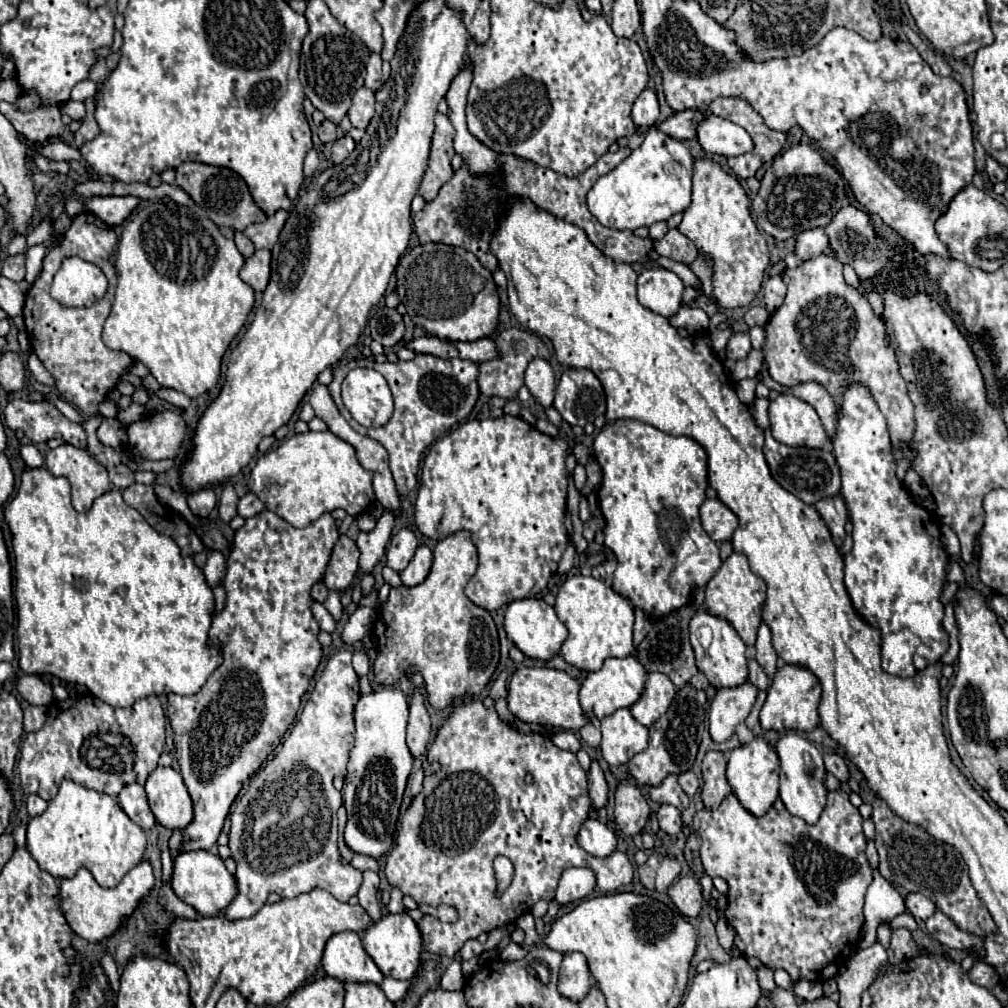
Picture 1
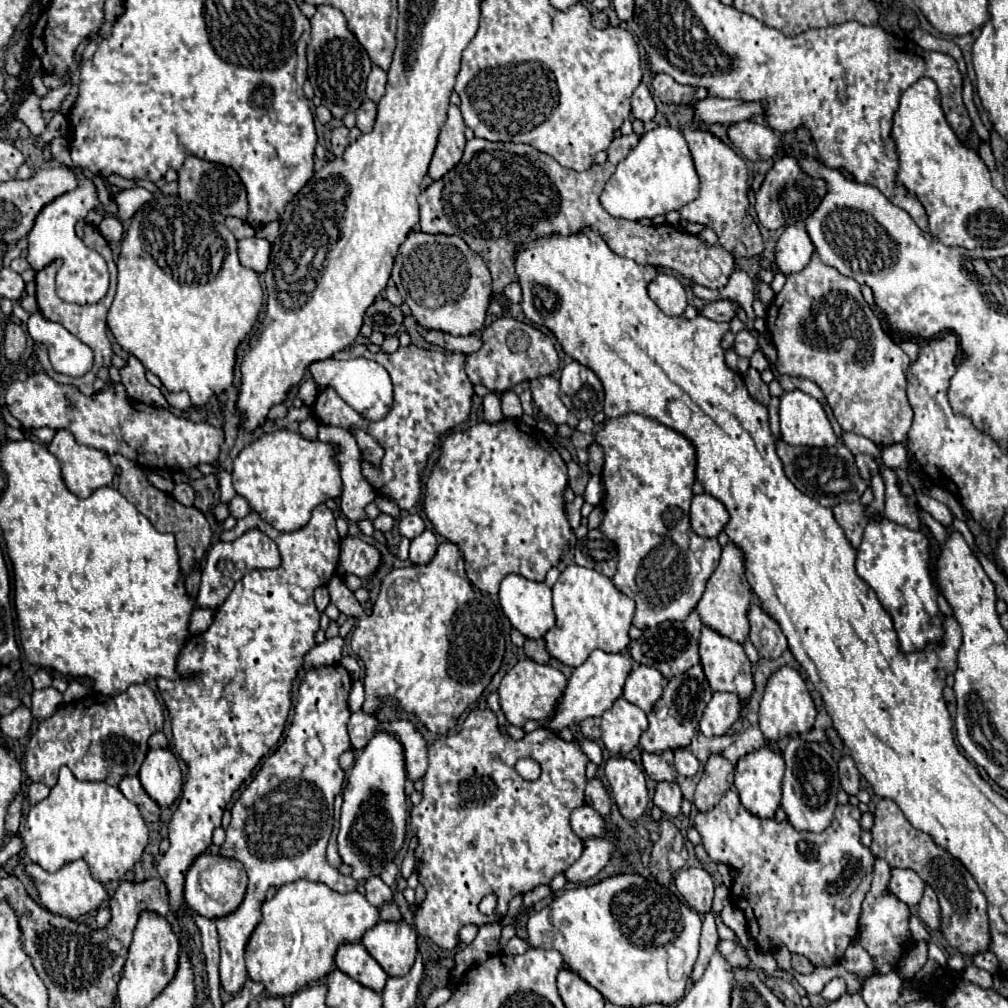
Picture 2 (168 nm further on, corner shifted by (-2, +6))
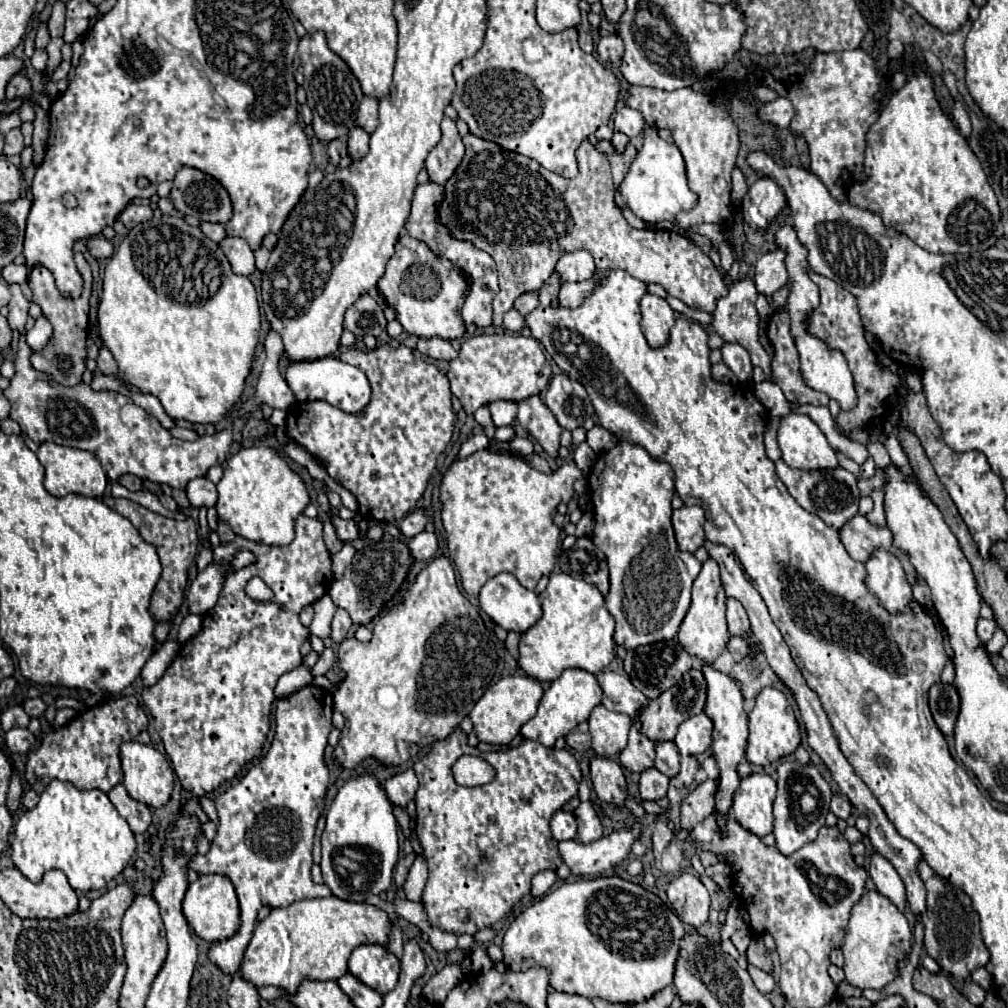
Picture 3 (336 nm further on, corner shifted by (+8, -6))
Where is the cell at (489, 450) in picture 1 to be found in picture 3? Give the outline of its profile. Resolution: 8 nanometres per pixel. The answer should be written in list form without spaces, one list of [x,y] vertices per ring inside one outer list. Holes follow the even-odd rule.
[[[482,449],[466,459],[454,461],[440,483],[440,517],[448,537],[448,553],[456,563],[462,587],[468,595],[478,597],[482,585],[498,573],[512,573],[526,589],[534,589],[542,575],[550,575],[560,545],[560,527],[554,523],[554,513],[560,501],[572,497],[572,485],[580,471],[572,461],[562,465],[562,473],[544,475],[524,461],[520,455],[496,453]]]

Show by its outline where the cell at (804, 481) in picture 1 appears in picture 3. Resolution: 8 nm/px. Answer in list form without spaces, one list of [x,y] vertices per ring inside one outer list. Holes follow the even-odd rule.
[[[778,459],[776,461],[776,475],[786,485],[788,493],[796,499],[796,503],[800,507],[804,507],[806,511],[818,515],[826,525],[830,525],[834,529],[840,529],[850,517],[854,517],[858,513],[860,493],[858,493],[856,477],[850,471],[842,469],[842,467],[802,471],[802,469],[792,469],[782,459]]]

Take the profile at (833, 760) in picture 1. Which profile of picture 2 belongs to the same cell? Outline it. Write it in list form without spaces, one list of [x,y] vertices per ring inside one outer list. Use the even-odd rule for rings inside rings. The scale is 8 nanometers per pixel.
[[[844,757],[844,759],[838,763],[838,771],[840,771],[842,789],[844,789],[848,795],[858,795],[858,789],[860,789],[860,773],[858,773],[854,761],[852,761],[850,757]]]

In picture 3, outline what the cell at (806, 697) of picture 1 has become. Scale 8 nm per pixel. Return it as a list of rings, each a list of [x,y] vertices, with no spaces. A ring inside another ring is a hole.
[[[764,687],[758,697],[756,697],[756,705],[748,715],[748,747],[746,747],[746,759],[752,765],[770,765],[772,761],[778,761],[784,755],[790,755],[796,751],[796,747],[800,745],[800,727],[798,721],[794,717],[794,709],[788,703],[786,695],[776,689],[776,687]]]

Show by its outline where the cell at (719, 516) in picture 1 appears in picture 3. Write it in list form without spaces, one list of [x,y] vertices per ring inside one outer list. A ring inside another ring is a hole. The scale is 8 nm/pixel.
[[[682,507],[676,509],[672,515],[674,531],[676,531],[676,541],[682,551],[694,553],[698,547],[704,545],[704,523],[706,523],[706,513],[702,507]]]

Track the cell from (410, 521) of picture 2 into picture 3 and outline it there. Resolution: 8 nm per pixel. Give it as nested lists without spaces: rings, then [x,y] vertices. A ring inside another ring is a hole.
[[[418,509],[416,513],[410,513],[404,517],[404,521],[400,523],[400,531],[404,537],[416,537],[418,533],[422,533],[426,527],[426,515],[422,509]]]

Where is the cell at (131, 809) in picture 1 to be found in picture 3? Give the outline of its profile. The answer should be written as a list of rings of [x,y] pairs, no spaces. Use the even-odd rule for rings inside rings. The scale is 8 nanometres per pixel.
[[[116,785],[114,789],[110,789],[108,793],[110,801],[114,803],[114,807],[118,809],[118,813],[128,821],[130,829],[134,833],[144,833],[148,829],[148,825],[152,823],[152,815],[150,815],[150,809],[138,801],[134,801],[124,785]]]

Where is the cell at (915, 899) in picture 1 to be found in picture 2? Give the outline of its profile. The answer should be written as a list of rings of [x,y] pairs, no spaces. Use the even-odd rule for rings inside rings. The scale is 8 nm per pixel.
[[[892,869],[892,877],[888,883],[888,889],[904,901],[908,907],[914,907],[920,903],[924,895],[924,881],[912,871],[912,869]]]

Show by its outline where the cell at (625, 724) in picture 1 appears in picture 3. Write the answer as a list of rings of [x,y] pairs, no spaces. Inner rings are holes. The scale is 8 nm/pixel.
[[[598,705],[592,711],[588,725],[592,735],[592,749],[596,751],[596,755],[612,759],[626,747],[632,719],[624,713],[614,713],[604,705]]]

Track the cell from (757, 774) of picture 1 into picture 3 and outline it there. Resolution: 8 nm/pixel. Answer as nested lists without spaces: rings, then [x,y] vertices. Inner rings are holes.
[[[752,773],[740,781],[734,793],[732,813],[736,821],[750,833],[764,837],[772,831],[772,801],[776,797],[776,781],[766,773]]]

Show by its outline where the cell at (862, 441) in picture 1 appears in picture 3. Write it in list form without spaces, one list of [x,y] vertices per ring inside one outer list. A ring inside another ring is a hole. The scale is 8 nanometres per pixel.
[[[878,547],[870,553],[866,565],[866,587],[888,613],[904,613],[914,601],[912,587],[894,553]]]

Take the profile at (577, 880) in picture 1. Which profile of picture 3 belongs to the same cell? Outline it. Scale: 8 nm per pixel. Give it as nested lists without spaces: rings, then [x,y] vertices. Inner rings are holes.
[[[632,825],[624,831],[614,831],[594,843],[574,843],[562,841],[560,843],[560,855],[564,863],[570,867],[574,875],[580,877],[598,877],[602,871],[612,869],[620,861],[624,861],[630,853],[632,843],[640,835],[640,825]]]

